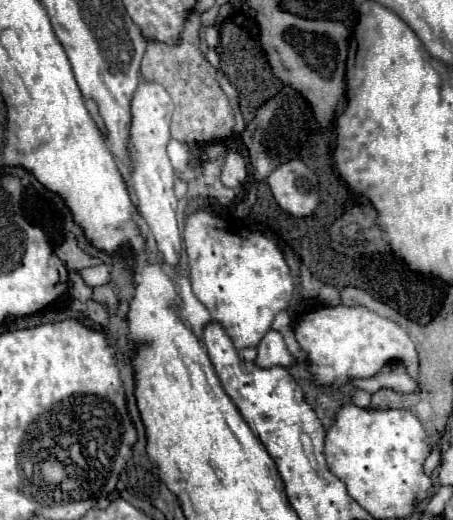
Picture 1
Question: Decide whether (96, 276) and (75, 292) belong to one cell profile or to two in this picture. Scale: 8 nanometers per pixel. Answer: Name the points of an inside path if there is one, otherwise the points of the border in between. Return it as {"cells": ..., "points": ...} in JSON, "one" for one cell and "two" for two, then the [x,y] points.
{"cells":"two","points":[[77,271],[78,276],[82,278],[84,284],[93,289]]}

